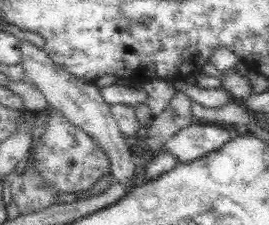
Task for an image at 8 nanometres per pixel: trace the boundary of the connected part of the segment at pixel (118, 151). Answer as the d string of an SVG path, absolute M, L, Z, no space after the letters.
M22 41L20 50L22 53L21 64L25 70L26 79L32 81L34 86L42 92L48 101L49 108L58 110L64 115L66 121L88 133L94 139L94 143L106 153L106 157L110 161L114 180L122 184L129 184L129 188L136 187L138 184L134 183L134 178L139 169L126 145L128 141L122 136L116 119L111 113L111 105L103 99L102 93L95 83L76 78L56 66L46 54L45 49L41 50L30 42Z

